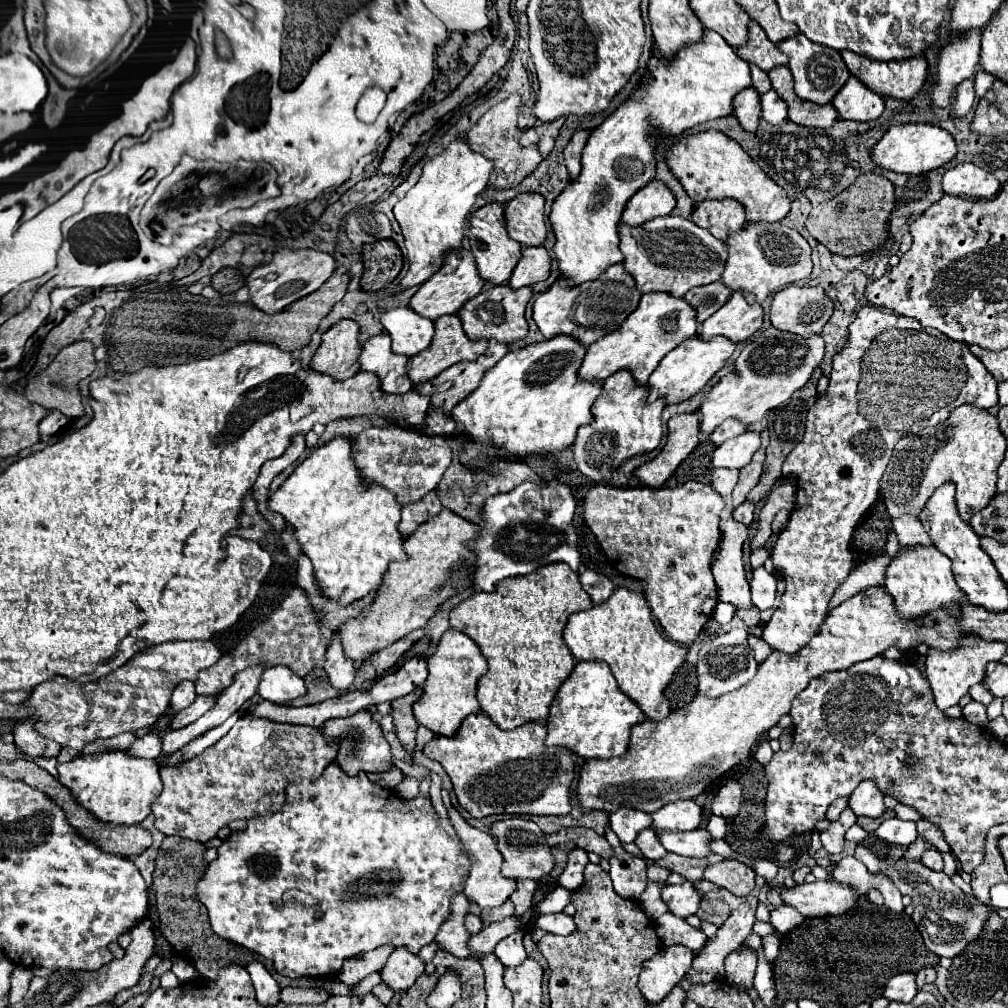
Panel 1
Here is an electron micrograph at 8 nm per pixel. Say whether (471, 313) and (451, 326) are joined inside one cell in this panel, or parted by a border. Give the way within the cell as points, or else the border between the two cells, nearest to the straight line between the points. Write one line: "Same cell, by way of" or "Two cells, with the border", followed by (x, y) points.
Two cells, with the border (458, 314), (463, 329), (465, 330), (467, 337), (469, 337), (471, 341), (488, 340)

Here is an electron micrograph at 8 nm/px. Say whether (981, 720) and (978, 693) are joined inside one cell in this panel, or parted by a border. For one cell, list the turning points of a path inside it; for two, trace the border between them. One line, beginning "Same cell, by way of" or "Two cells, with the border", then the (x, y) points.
Two cells, with the border (972, 700), (978, 701), (979, 703), (982, 703), (986, 706)

